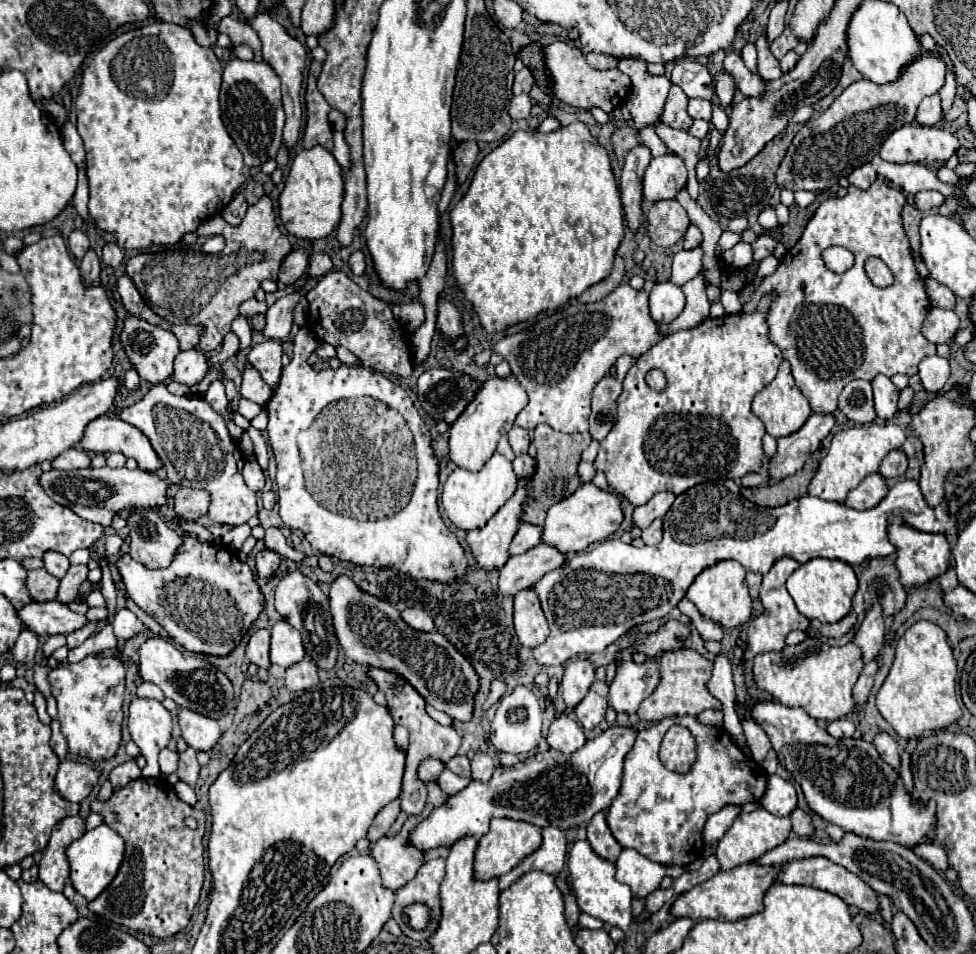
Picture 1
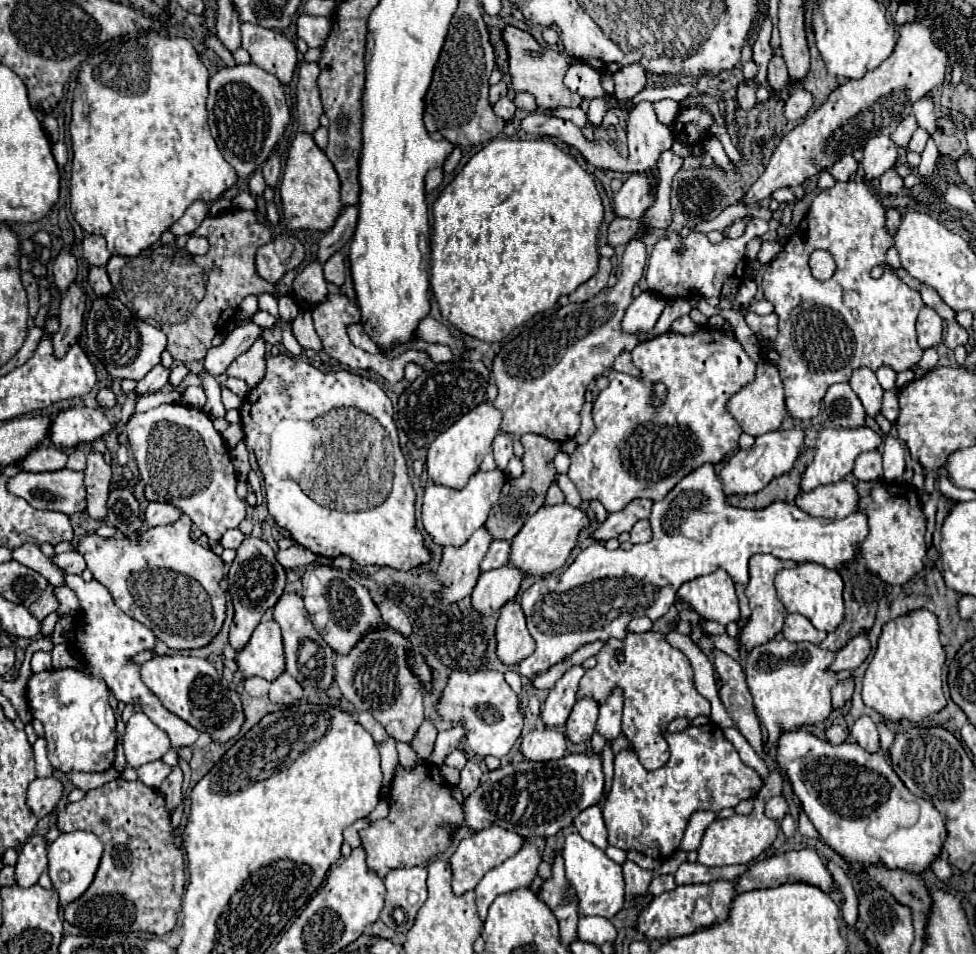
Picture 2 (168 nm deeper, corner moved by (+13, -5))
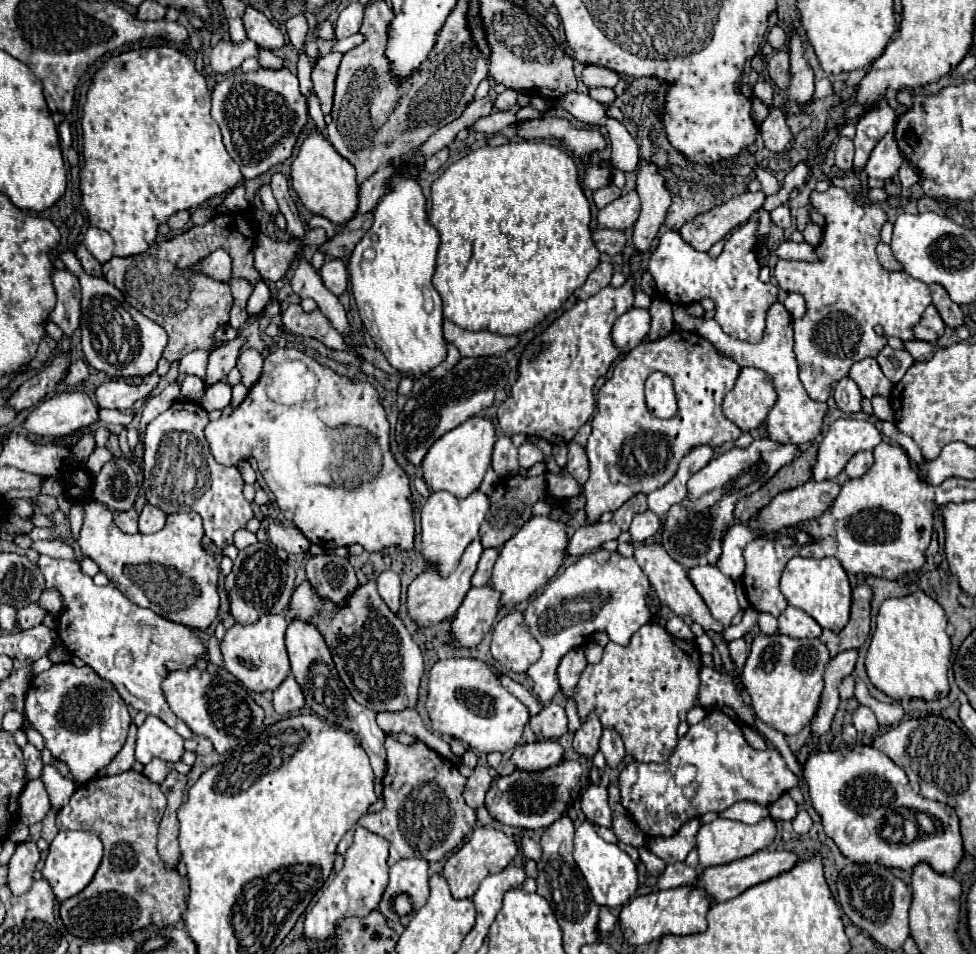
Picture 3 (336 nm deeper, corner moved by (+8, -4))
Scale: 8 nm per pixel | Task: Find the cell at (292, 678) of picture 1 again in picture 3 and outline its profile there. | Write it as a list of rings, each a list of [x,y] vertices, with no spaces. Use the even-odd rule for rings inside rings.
[[[287,676],[285,682],[273,692],[273,706],[277,714],[289,714],[301,710],[303,704],[305,704],[303,692],[293,676]]]

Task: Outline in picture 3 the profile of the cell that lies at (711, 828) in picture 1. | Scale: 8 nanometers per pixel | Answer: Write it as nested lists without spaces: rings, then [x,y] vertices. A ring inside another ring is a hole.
[[[691,818],[691,820],[687,820],[687,824],[683,824],[683,828],[679,828],[679,832],[675,832],[675,836],[649,838],[649,848],[653,854],[657,854],[667,864],[683,862],[687,858],[689,850],[695,846],[695,834],[697,834],[699,826],[701,826],[701,822],[697,818]]]

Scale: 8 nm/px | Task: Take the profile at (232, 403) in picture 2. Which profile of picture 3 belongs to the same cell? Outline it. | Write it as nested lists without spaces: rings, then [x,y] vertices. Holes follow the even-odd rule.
[[[217,382],[209,386],[201,398],[201,406],[211,412],[211,410],[223,410],[231,402],[231,386],[227,382]]]

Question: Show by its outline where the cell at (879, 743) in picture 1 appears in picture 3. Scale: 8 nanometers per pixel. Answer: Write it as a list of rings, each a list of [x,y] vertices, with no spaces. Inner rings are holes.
[[[867,706],[855,708],[855,712],[853,712],[853,726],[857,728],[857,732],[861,732],[865,736],[873,736],[879,730],[877,718],[871,712],[871,708],[867,708]]]

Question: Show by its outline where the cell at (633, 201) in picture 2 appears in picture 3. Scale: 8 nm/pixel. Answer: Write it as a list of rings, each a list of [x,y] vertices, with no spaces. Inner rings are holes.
[[[629,192],[625,196],[619,196],[615,202],[607,204],[603,210],[597,214],[597,224],[599,228],[609,228],[609,230],[627,230],[635,224],[639,218],[639,196],[637,192]]]

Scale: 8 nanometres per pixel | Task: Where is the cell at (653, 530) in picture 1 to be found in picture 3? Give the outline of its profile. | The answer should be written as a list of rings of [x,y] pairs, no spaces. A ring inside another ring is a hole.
[[[647,510],[633,518],[633,522],[629,526],[629,534],[631,534],[631,540],[649,540],[659,532],[659,528],[661,528],[659,516],[655,516],[655,512]]]

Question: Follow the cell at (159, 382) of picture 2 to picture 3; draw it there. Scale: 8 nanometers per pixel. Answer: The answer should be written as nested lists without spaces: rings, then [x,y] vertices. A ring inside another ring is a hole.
[[[153,372],[145,378],[143,384],[127,384],[125,380],[109,380],[99,386],[95,392],[95,398],[99,398],[99,408],[115,408],[115,410],[127,410],[133,406],[133,402],[143,400],[159,382],[159,374]]]

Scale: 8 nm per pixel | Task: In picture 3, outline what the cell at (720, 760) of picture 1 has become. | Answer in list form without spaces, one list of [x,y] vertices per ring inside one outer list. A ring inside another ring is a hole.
[[[717,708],[709,710],[699,724],[689,726],[689,732],[683,738],[679,738],[675,754],[667,762],[663,764],[631,762],[621,770],[621,784],[619,784],[621,802],[625,810],[631,814],[633,822],[647,836],[673,836],[689,818],[697,818],[705,812],[727,810],[729,806],[741,800],[757,802],[761,806],[771,806],[775,800],[779,800],[779,796],[783,796],[795,786],[797,786],[797,776],[785,764],[781,752],[775,748],[767,748],[765,752],[751,748],[741,728],[725,712]]]

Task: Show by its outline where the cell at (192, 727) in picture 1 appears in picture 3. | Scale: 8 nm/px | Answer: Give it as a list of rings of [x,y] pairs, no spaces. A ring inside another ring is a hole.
[[[39,554],[37,566],[45,578],[45,590],[53,588],[61,594],[63,612],[57,618],[57,634],[65,648],[89,664],[101,678],[109,680],[135,710],[161,718],[181,738],[193,738],[195,734],[189,726],[171,712],[161,692],[161,682],[169,672],[195,668],[195,662],[207,656],[207,646],[197,632],[151,612],[151,608],[129,602],[115,586],[95,586],[93,578],[83,574],[73,560]]]

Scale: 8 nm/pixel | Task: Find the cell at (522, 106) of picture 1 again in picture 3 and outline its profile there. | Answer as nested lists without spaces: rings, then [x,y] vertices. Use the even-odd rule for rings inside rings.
[[[505,90],[505,92],[497,94],[495,108],[497,110],[511,110],[511,108],[515,108],[517,106],[517,94],[519,92],[515,92],[515,90]]]

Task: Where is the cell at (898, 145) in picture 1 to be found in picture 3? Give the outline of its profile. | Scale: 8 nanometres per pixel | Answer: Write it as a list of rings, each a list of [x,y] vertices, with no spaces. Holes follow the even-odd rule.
[[[889,132],[887,136],[881,138],[881,142],[873,148],[869,160],[867,160],[867,166],[865,166],[865,172],[869,178],[877,178],[877,180],[887,180],[887,178],[893,178],[899,170],[903,162],[903,154],[899,152],[897,144],[895,144],[895,138],[893,138],[893,132]]]

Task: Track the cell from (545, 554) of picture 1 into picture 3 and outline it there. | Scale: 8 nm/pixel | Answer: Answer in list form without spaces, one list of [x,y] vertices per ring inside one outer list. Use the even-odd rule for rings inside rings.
[[[491,586],[471,588],[451,622],[451,636],[455,648],[477,648],[499,610],[499,592]]]

